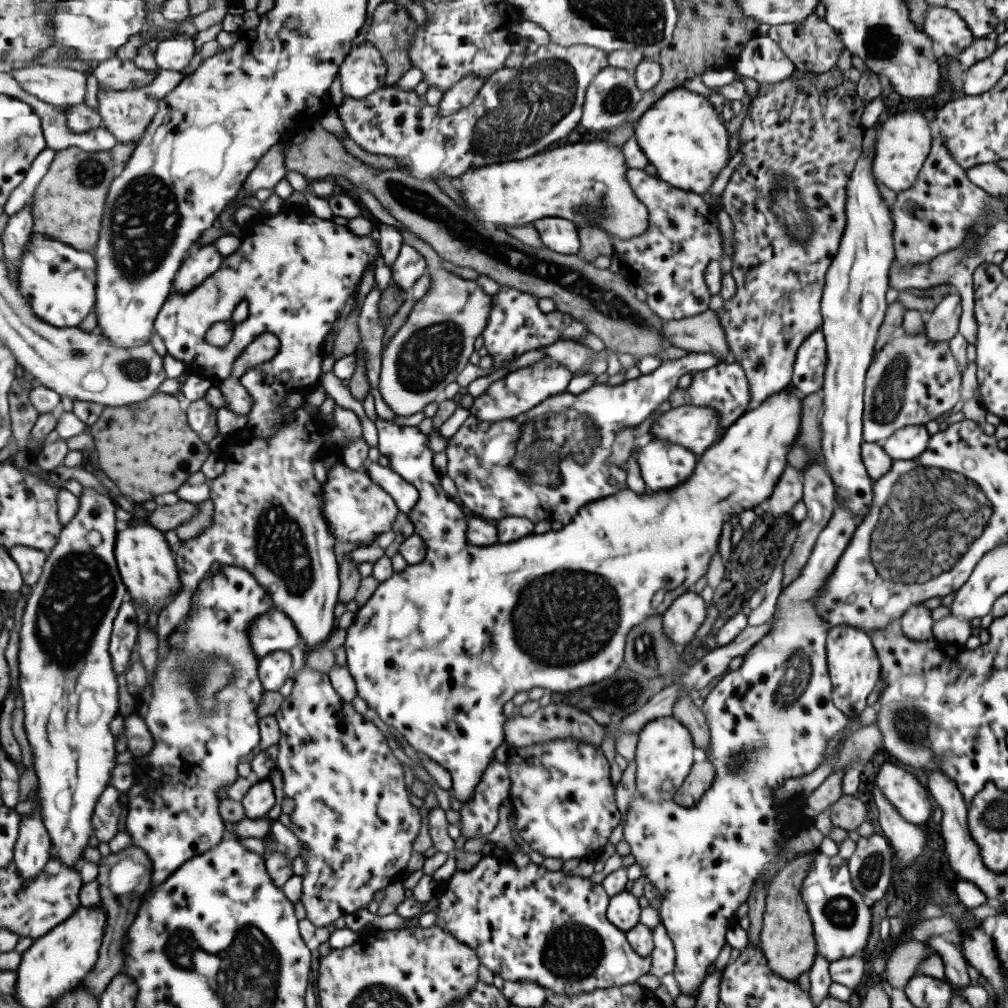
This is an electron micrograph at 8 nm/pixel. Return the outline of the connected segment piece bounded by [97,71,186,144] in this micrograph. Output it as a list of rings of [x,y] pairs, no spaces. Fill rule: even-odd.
[[[162,71],[159,76],[153,81],[151,86],[146,86],[141,89],[133,89],[130,91],[105,89],[99,86],[98,111],[102,114],[103,126],[111,131],[111,134],[117,138],[117,142],[121,144],[138,143],[147,128],[151,126],[151,121],[158,113],[161,100],[173,92],[174,88],[180,86],[185,80],[186,74],[183,71]]]

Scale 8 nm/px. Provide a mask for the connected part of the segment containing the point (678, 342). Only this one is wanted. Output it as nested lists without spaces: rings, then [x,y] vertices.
[[[710,309],[704,310],[702,313],[696,314],[695,316],[676,321],[661,321],[660,333],[664,336],[664,340],[669,342],[671,346],[682,348],[689,352],[712,354],[718,358],[718,362],[733,361],[733,356],[730,354],[730,350],[728,350],[725,335],[723,334],[723,329],[719,324],[717,315]]]

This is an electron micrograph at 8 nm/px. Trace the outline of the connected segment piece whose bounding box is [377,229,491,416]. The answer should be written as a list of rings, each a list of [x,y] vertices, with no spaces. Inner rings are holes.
[[[398,229],[398,231],[403,238],[402,244],[412,246],[423,257],[431,282],[426,293],[415,301],[403,325],[397,329],[395,335],[391,337],[383,349],[383,353],[380,355],[377,390],[393,414],[411,416],[422,412],[423,408],[430,402],[440,399],[443,388],[449,382],[455,381],[457,374],[467,364],[469,355],[473,352],[473,342],[485,328],[491,308],[491,296],[487,295],[476,281],[464,280],[447,272],[447,270],[443,270],[440,256],[432,249],[432,246],[423,242],[407,229]]]

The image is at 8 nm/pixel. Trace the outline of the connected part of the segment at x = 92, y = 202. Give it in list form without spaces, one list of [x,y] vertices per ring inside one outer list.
[[[77,147],[67,148],[57,151],[55,161],[47,175],[39,183],[34,202],[31,204],[35,215],[34,232],[43,234],[47,238],[61,241],[75,247],[77,250],[95,250],[99,242],[99,232],[101,232],[101,222],[105,214],[105,202],[109,196],[109,186],[115,180],[115,162],[113,162],[111,151],[107,152],[85,152]]]

